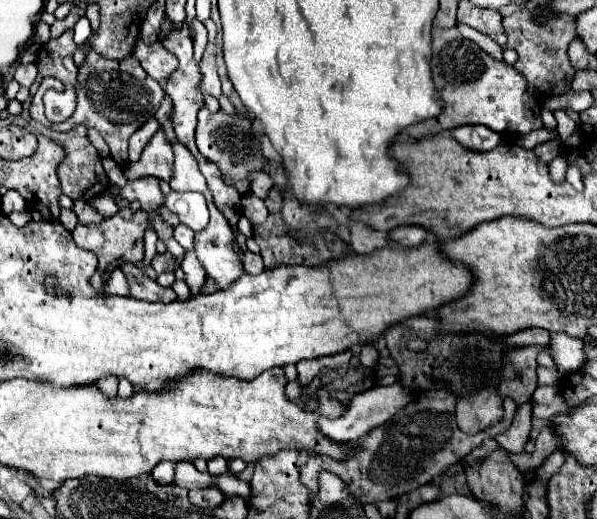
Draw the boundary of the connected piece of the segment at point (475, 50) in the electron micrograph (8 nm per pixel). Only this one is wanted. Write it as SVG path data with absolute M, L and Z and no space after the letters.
M456 27L452 29L432 29L432 81L444 99L444 111L428 121L404 129L410 137L426 137L438 131L448 131L460 125L486 125L496 133L530 133L542 127L540 107L534 97L526 91L526 79L506 65L504 61L494 61L484 53L474 41L464 39Z

